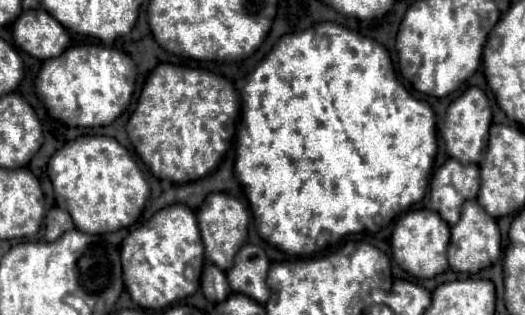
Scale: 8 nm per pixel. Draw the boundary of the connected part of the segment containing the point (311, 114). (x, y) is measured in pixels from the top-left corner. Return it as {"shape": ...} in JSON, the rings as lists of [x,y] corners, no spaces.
{"shape":[[[323,22],[305,30],[283,35],[279,43],[271,49],[247,77],[247,83],[241,91],[243,123],[246,127],[237,137],[237,161],[235,161],[235,175],[243,185],[249,207],[253,211],[253,219],[257,225],[257,233],[277,249],[289,255],[311,255],[317,253],[321,247],[321,239],[327,237],[327,243],[341,239],[349,233],[369,231],[375,233],[387,227],[401,211],[409,209],[413,203],[421,201],[429,176],[433,169],[433,161],[437,155],[437,133],[435,133],[435,115],[425,101],[415,99],[402,84],[393,68],[387,49],[377,41],[361,33],[343,27],[334,22]]]}

